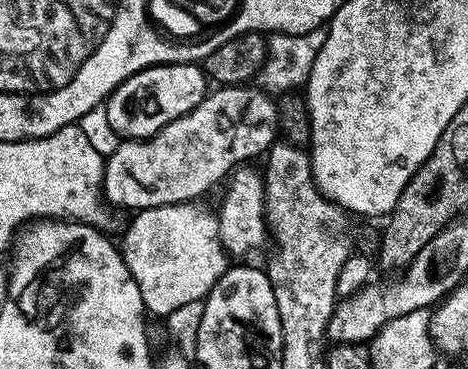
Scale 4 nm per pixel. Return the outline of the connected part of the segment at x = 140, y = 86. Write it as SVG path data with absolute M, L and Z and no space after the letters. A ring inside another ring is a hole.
M196 63L155 65L143 69L121 83L107 98L110 126L120 139L153 137L159 129L198 107L209 89L210 82L203 68Z

